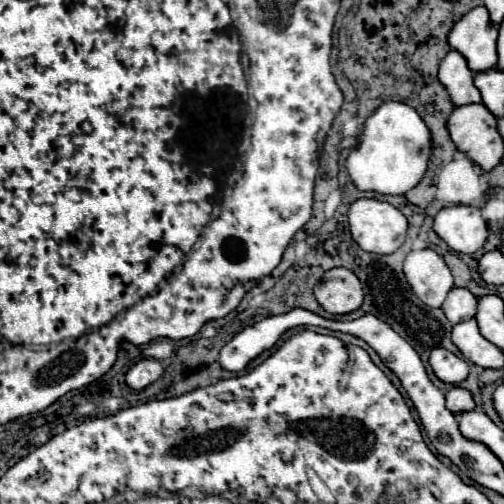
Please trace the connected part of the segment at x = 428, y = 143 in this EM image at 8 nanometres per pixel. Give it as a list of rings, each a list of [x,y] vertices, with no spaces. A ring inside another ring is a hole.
[[[384,102],[364,122],[360,142],[352,148],[346,168],[358,190],[378,194],[404,194],[418,186],[432,154],[432,136],[420,114],[402,102]]]

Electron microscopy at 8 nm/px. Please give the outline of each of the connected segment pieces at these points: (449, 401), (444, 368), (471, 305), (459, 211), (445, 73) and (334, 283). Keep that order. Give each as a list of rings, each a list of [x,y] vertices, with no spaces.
[[[452,386],[446,392],[446,408],[452,410],[454,414],[462,414],[462,412],[474,410],[476,404],[474,404],[474,398],[472,398],[470,390],[460,388],[460,386]]]
[[[434,348],[430,354],[430,366],[434,374],[448,384],[460,384],[468,376],[468,364],[446,348]]]
[[[452,288],[446,296],[446,302],[442,304],[442,310],[452,324],[458,324],[462,320],[470,320],[476,316],[478,298],[466,288]]]
[[[446,206],[434,218],[434,232],[458,254],[478,252],[488,238],[488,224],[476,206]]]
[[[450,50],[442,60],[438,80],[450,92],[454,106],[482,102],[480,90],[474,86],[474,72],[468,68],[466,58],[456,50]]]
[[[346,268],[328,270],[314,286],[314,294],[330,314],[348,314],[362,304],[362,284],[358,276]]]

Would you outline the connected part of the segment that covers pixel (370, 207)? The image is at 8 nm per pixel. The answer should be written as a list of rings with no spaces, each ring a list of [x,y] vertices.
[[[360,198],[348,210],[352,238],[372,254],[392,254],[404,244],[406,216],[392,204],[376,198]]]

